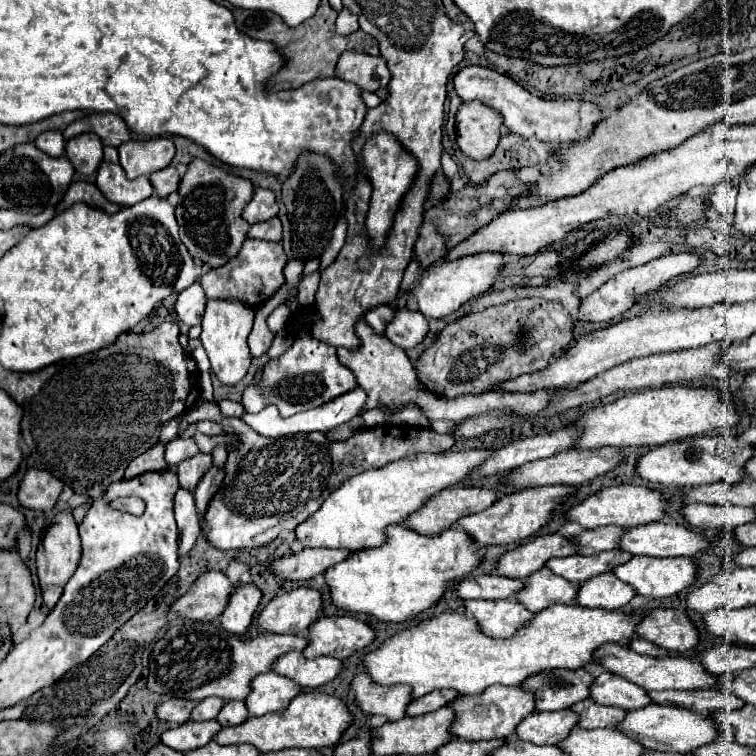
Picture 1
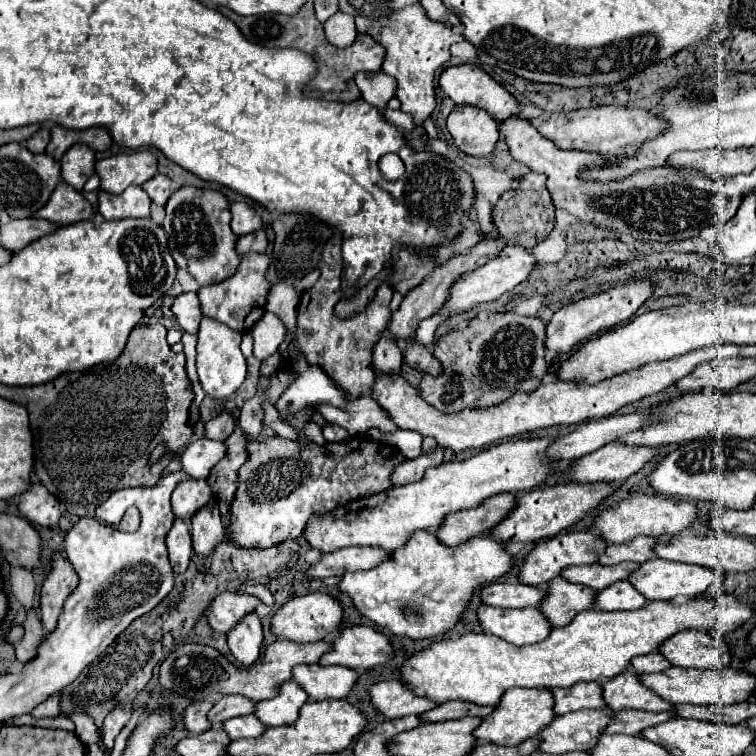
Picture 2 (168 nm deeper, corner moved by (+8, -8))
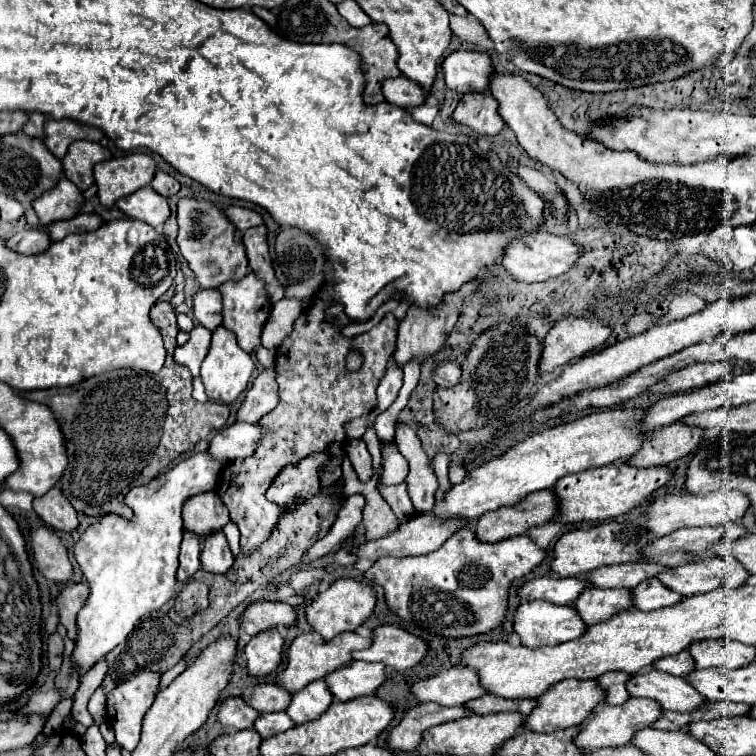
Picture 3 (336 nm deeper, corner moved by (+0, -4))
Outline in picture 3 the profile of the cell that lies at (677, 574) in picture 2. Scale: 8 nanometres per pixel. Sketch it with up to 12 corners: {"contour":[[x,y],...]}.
{"contour":[[698,560],[656,576],[682,596],[738,588],[740,562]]}

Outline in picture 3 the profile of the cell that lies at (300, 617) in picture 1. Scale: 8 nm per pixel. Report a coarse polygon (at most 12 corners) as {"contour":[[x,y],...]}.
{"contour":[[336,580],[306,608],[324,640],[356,630],[372,614],[368,584]]}

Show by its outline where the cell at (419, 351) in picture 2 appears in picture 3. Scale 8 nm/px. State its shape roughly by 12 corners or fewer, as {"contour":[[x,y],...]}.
{"contour":[[456,360],[440,362],[432,380],[440,388],[452,388],[460,380]]}

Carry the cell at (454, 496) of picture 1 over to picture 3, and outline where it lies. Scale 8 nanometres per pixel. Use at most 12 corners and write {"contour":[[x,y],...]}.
{"contour":[[550,490],[476,520],[480,542],[500,542],[556,514]]}

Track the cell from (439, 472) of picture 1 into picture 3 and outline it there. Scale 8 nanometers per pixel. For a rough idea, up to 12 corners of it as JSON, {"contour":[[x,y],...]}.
{"contour":[[640,408],[530,434],[430,514],[482,514],[640,448]]}

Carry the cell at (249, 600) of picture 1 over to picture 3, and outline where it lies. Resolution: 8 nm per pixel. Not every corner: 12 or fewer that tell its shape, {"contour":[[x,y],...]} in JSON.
{"contour":[[268,628],[244,646],[248,672],[264,676],[282,660],[284,638]]}

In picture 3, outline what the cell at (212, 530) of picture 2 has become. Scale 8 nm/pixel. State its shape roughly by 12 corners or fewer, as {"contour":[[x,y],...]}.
{"contour":[[224,532],[204,538],[204,570],[224,574],[232,566]]}

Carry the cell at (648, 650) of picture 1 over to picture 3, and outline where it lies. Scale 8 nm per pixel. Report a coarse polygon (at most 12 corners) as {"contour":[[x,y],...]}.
{"contour":[[688,650],[656,660],[652,668],[672,676],[686,676],[694,670]]}

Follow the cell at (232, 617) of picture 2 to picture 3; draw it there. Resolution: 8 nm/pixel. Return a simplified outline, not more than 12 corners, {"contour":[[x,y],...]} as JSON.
{"contour":[[268,600],[250,604],[238,618],[250,636],[290,626],[294,608]]}

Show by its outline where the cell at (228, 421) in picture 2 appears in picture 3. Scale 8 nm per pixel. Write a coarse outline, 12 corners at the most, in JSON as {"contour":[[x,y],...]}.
{"contour":[[276,370],[256,376],[236,420],[260,420],[278,404]]}

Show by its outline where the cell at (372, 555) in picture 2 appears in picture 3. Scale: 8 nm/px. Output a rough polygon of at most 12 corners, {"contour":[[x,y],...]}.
{"contour":[[418,514],[368,540],[358,560],[420,556],[440,548],[462,520]]}

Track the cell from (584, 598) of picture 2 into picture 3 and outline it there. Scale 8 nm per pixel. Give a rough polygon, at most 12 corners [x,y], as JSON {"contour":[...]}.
{"contour":[[584,588],[572,604],[584,624],[632,606],[628,590]]}

